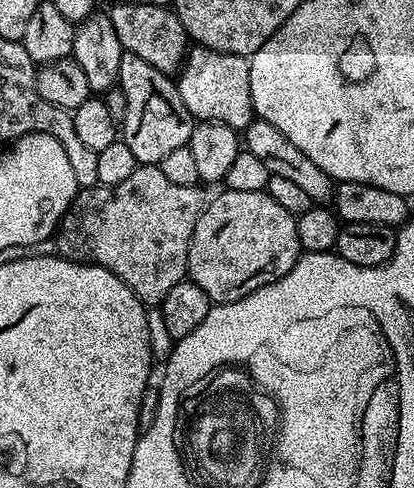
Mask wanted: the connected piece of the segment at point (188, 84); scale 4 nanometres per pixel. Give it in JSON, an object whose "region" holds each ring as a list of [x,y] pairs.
{"region":[[[193,45],[178,74],[180,95],[193,119],[202,122],[221,122],[231,130],[243,132],[254,120],[250,86],[249,59],[243,54],[227,54]]]}

